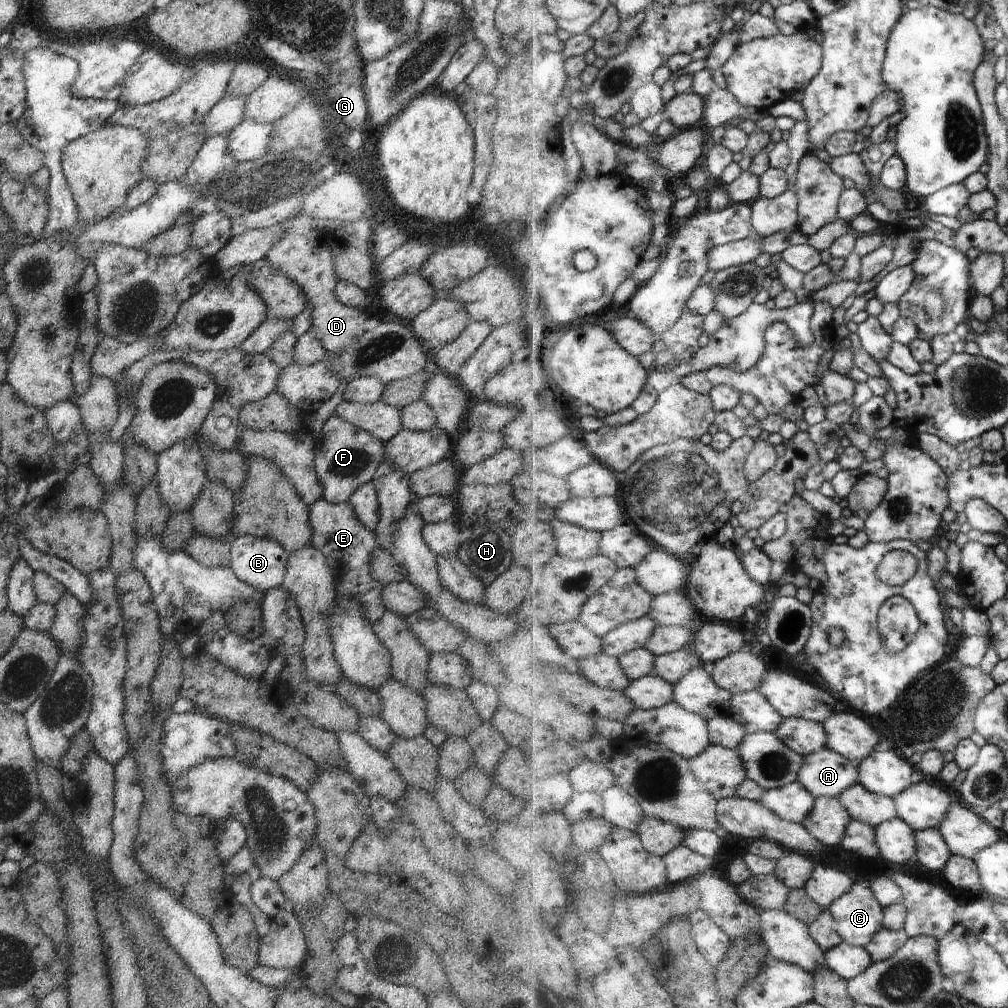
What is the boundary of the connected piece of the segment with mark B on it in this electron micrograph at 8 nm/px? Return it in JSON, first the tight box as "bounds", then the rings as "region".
{"bounds":[229,535,289,593],"region":[[[245,535],[230,543],[229,567],[241,581],[262,593],[281,586],[289,553],[275,540]]]}

